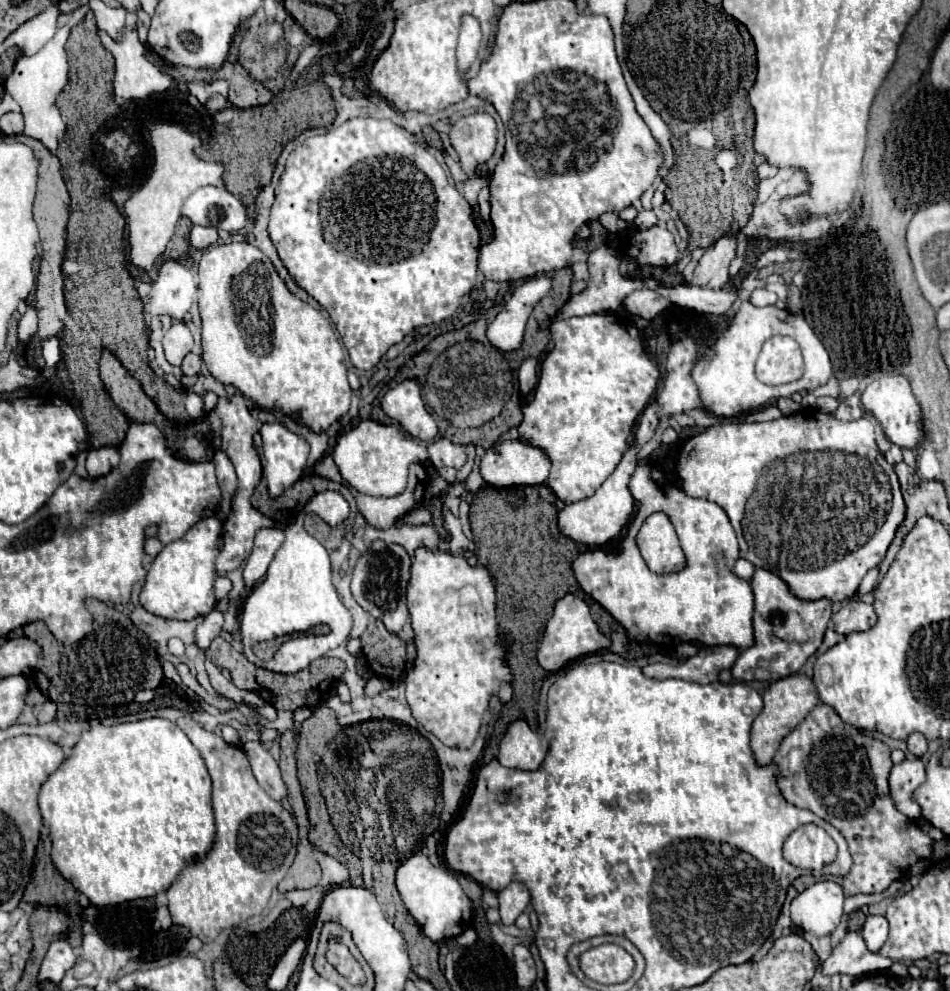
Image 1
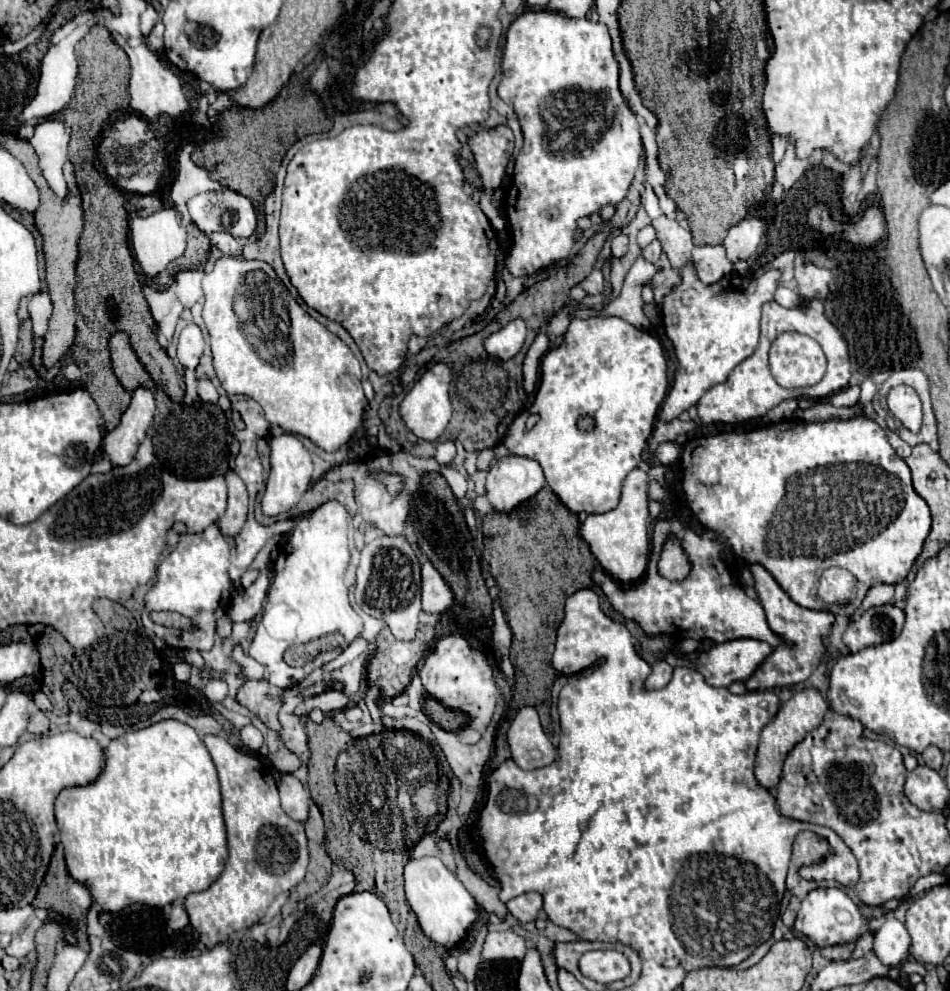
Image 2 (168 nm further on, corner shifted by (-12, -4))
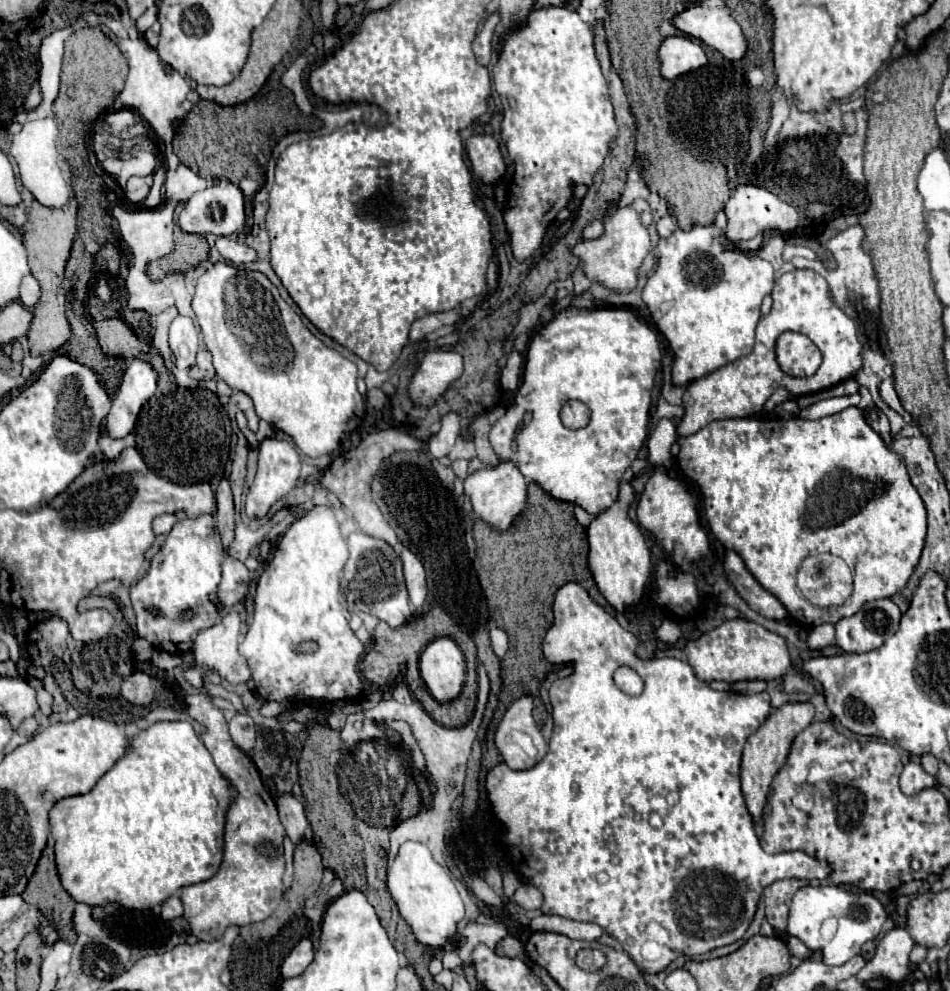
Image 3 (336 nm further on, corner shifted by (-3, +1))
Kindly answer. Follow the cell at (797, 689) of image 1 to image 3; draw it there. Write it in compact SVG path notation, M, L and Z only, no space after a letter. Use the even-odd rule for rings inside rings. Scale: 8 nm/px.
M785 703L783 707L773 711L767 717L767 721L747 739L741 761L741 787L743 787L745 805L755 823L759 823L763 817L763 807L767 801L767 793L771 789L771 781L777 775L777 771L783 767L793 739L813 721L813 715L815 709L811 703Z

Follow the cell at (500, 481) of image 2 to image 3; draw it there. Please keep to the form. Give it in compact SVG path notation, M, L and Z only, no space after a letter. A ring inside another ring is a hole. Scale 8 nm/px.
M501 461L497 467L487 467L471 473L465 479L465 495L471 499L475 515L489 523L497 531L507 531L515 517L525 509L527 503L527 479L521 475L517 465Z

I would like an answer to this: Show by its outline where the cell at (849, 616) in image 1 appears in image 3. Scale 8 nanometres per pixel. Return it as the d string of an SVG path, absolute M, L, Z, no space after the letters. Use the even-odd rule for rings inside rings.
M891 599L869 601L859 613L835 623L835 641L845 653L867 653L881 647L897 629L901 611Z

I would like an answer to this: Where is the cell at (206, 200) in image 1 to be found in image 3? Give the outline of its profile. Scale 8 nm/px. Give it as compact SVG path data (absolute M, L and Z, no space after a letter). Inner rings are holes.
M221 181L213 187L197 191L183 207L179 215L179 227L185 233L199 233L199 235L233 235L241 231L245 225L245 211L243 211L243 193L237 185L229 181Z

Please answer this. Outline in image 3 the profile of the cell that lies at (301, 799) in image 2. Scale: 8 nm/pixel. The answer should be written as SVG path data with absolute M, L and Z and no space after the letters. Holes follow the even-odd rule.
M283 795L277 799L277 809L279 809L279 819L293 845L309 837L309 821L305 817L305 809L299 799L293 799L293 795Z

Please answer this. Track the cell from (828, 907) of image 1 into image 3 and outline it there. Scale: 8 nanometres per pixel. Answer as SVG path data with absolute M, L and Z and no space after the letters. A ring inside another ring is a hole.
M807 885L793 895L787 931L801 939L811 951L819 951L825 965L843 965L851 957L859 955L865 941L873 941L879 935L885 919L887 911L883 903L867 891L857 895L837 885Z

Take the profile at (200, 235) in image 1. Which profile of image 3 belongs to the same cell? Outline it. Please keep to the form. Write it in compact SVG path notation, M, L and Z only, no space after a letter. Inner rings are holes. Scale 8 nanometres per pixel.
M219 237L215 243L217 251L221 253L223 259L231 261L233 265L241 265L241 263L249 263L249 261L257 261L257 253L253 247L249 245L241 245L237 241L233 241L231 237Z

